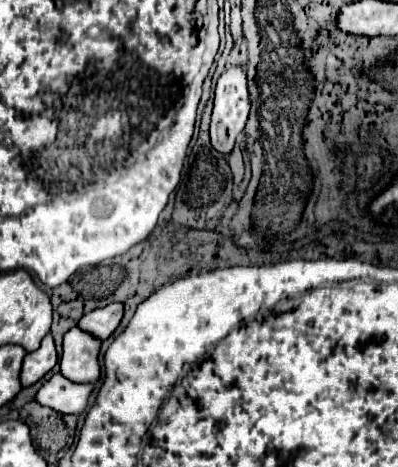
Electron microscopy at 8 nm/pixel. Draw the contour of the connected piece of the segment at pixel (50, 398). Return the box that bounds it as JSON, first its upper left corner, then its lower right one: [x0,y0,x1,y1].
[35,372,93,416]

